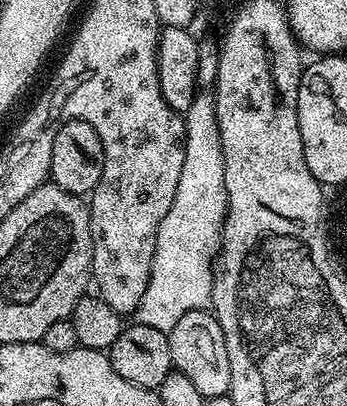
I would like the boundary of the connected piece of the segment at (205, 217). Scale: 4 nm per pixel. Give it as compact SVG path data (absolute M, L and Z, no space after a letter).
M196 92L193 107L189 107L183 117L183 142L185 163L181 163L177 195L173 195L173 207L169 207L165 219L161 219L149 287L145 287L145 295L133 314L138 324L157 327L157 331L166 334L177 327L177 321L183 315L207 309L211 303L221 248L217 244L217 231L223 231L223 221L227 218L225 159L217 127L214 92Z

